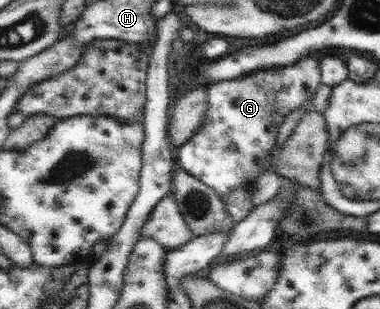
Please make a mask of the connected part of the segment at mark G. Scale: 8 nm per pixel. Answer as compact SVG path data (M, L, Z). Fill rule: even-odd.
M304 56L297 63L283 66L282 69L263 69L239 79L221 80L207 85L209 107L205 115L205 125L192 139L177 148L178 167L213 188L223 201L233 188L255 183L257 177L267 168L267 158L276 146L278 130L285 116L298 109L305 100L313 99L317 87L322 83L319 63L318 59Z

